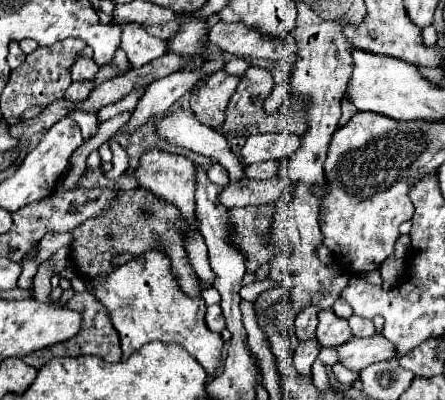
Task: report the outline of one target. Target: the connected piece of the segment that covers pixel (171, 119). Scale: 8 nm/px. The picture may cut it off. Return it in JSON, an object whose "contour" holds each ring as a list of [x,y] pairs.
{"contour":[[[181,110],[175,114],[167,114],[163,120],[157,122],[157,132],[161,138],[169,140],[175,146],[185,146],[193,152],[199,152],[203,156],[215,158],[219,164],[223,164],[229,172],[229,180],[241,180],[243,178],[243,166],[233,156],[229,142],[223,134],[215,132],[209,126],[203,126],[191,110]]]}

